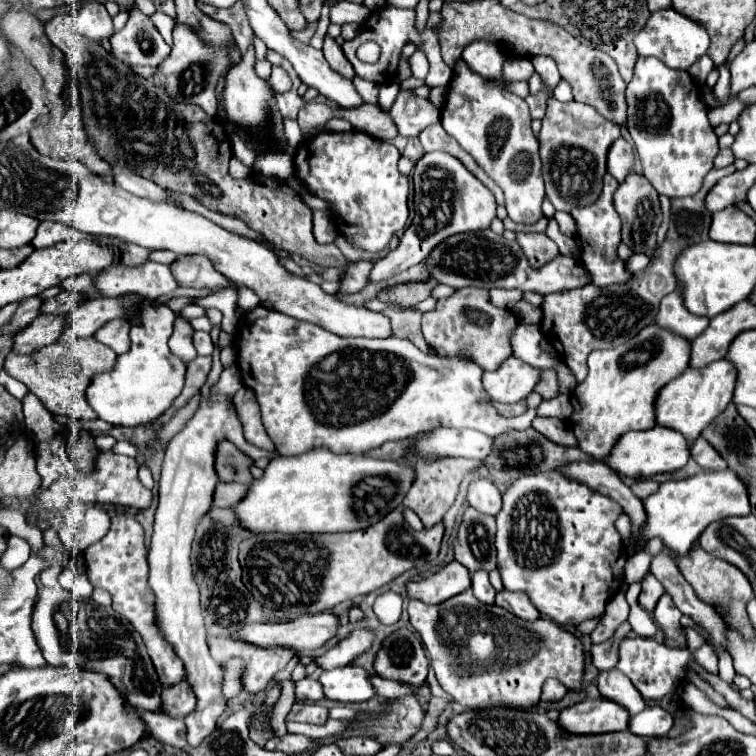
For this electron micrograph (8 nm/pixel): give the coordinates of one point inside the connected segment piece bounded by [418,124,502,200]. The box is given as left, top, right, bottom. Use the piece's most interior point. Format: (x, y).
(434, 137)

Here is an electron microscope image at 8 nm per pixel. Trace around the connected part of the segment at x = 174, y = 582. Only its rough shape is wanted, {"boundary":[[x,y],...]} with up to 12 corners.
{"boundary":[[202,398],[166,446],[148,584],[154,622],[198,698],[198,746],[226,710],[190,564],[212,504],[214,448],[242,438],[228,398]]}

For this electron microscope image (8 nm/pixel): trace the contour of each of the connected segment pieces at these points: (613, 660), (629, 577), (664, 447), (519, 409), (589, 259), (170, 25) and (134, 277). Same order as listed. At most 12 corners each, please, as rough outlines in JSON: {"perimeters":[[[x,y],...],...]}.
{"perimeters":[[[630,624],[618,628],[614,638],[592,646],[592,662],[598,670],[618,664],[620,638]],[[648,542],[626,562],[626,582],[644,576],[656,554],[664,550],[660,542]],[[676,430],[626,432],[604,462],[622,476],[680,470],[690,446]],[[526,398],[516,404],[498,404],[492,406],[498,414],[512,418],[526,410]],[[606,172],[598,200],[570,214],[592,284],[628,282],[618,256],[618,180]],[[154,12],[152,20],[172,46],[172,32],[176,28],[176,18],[164,12]],[[112,266],[96,276],[108,298],[132,292],[158,300],[178,282],[170,266]]]}

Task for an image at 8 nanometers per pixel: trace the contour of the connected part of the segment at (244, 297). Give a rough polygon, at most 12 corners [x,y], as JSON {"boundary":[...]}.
{"boundary":[[246,288],[238,290],[238,306],[252,310],[260,304],[256,294]]}

